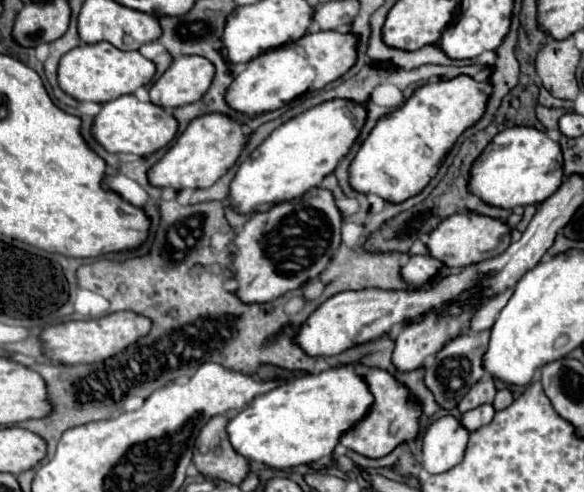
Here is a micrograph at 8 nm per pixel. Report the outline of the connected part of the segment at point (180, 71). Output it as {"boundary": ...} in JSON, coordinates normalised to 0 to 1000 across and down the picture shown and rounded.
{"boundary":[[[313,112],[259,177],[259,209],[296,222],[341,205],[361,177],[368,132],[341,112]]]}

